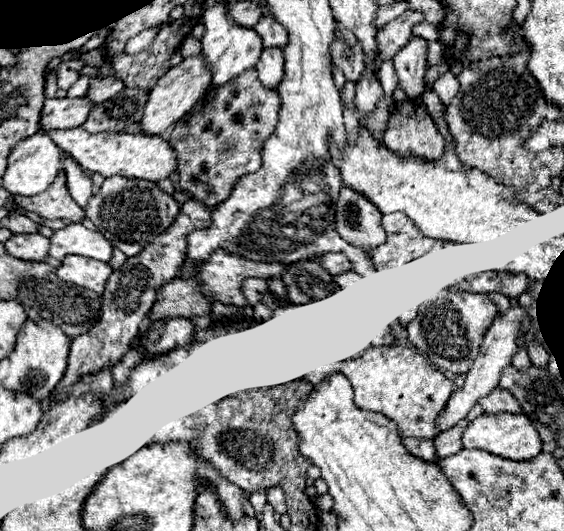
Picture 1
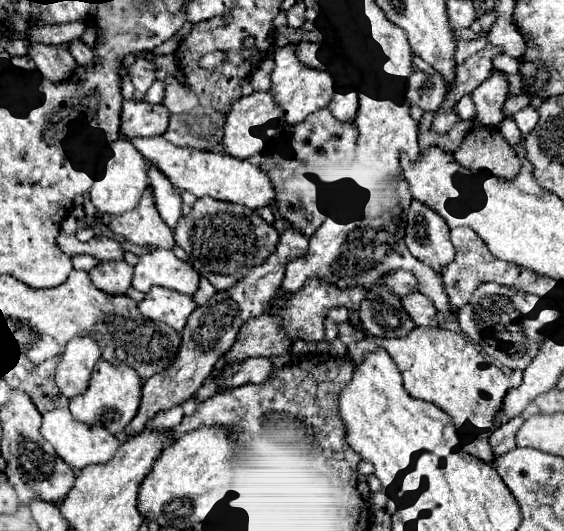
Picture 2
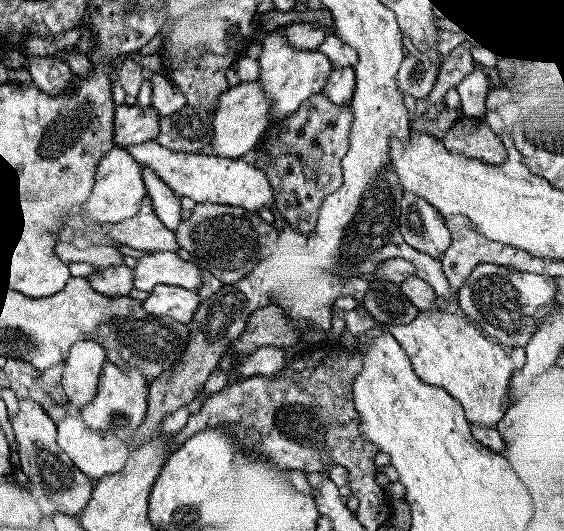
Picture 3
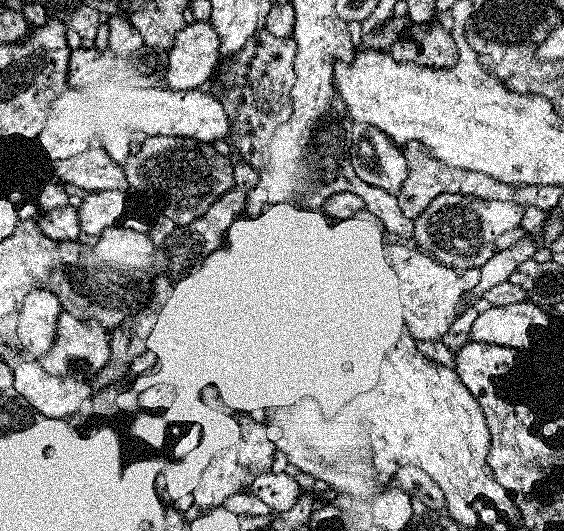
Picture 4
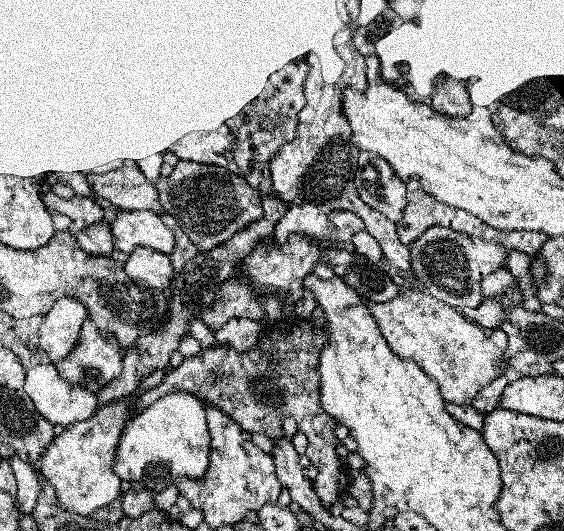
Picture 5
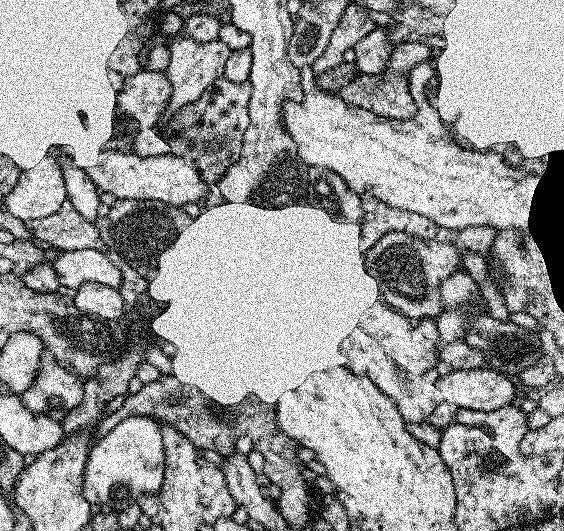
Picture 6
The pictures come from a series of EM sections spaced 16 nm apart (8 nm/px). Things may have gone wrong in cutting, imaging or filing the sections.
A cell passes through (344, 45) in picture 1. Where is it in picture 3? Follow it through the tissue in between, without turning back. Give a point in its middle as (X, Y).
(417, 75)

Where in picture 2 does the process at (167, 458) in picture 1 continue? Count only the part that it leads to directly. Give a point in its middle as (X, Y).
(193, 483)

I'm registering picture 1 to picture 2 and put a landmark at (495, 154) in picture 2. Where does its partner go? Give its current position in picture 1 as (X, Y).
(420, 131)

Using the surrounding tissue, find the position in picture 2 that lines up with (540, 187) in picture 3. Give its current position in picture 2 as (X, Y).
(549, 202)

